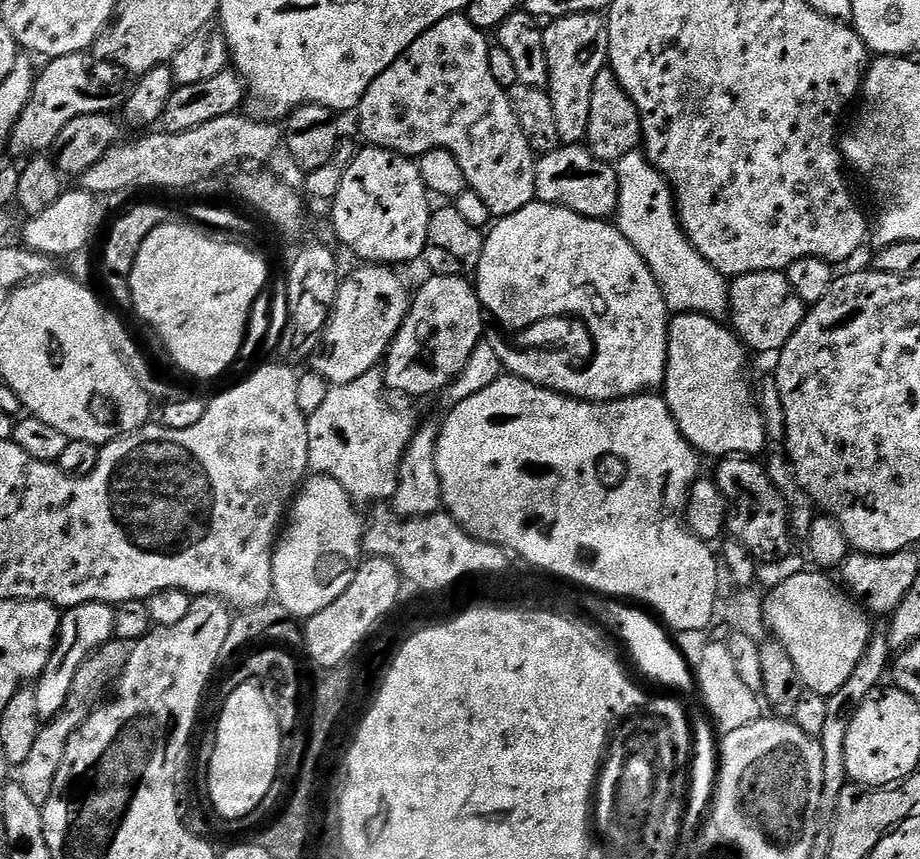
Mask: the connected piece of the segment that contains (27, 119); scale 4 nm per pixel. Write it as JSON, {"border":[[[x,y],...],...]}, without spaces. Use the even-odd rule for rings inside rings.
{"border":[[[81,54],[53,56],[47,61],[45,68],[39,69],[36,85],[30,94],[30,102],[26,110],[22,110],[22,118],[12,131],[11,151],[27,157],[29,154],[44,154],[55,145],[58,134],[66,126],[66,122],[74,122],[82,114],[115,113],[121,107],[122,96],[116,92],[103,92],[96,85],[92,72]]]}

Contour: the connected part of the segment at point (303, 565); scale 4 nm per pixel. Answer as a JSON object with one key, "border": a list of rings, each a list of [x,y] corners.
{"border":[[[312,474],[300,485],[300,490],[292,501],[287,513],[286,523],[279,533],[276,549],[272,552],[272,591],[275,603],[285,608],[287,615],[306,621],[318,610],[326,610],[334,598],[338,598],[350,586],[356,569],[362,563],[362,547],[364,542],[365,523],[360,522],[357,505],[334,482],[334,478]]]}

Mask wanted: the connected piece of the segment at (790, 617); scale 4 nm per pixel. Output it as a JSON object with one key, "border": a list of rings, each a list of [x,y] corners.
{"border":[[[820,570],[799,572],[794,574],[794,578],[780,580],[777,588],[762,600],[767,631],[783,646],[786,654],[790,654],[800,675],[800,683],[805,689],[817,692],[825,698],[842,690],[846,678],[854,674],[854,666],[858,666],[874,631],[873,625],[868,625],[869,613],[861,608],[835,579],[832,581],[828,576],[831,575]]]}

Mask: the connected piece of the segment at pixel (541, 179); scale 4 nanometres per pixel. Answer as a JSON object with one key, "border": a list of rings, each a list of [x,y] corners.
{"border":[[[569,144],[543,153],[536,162],[536,200],[541,204],[560,204],[566,210],[574,210],[579,216],[608,220],[615,217],[618,206],[618,180],[613,165],[603,164],[587,147]]]}

